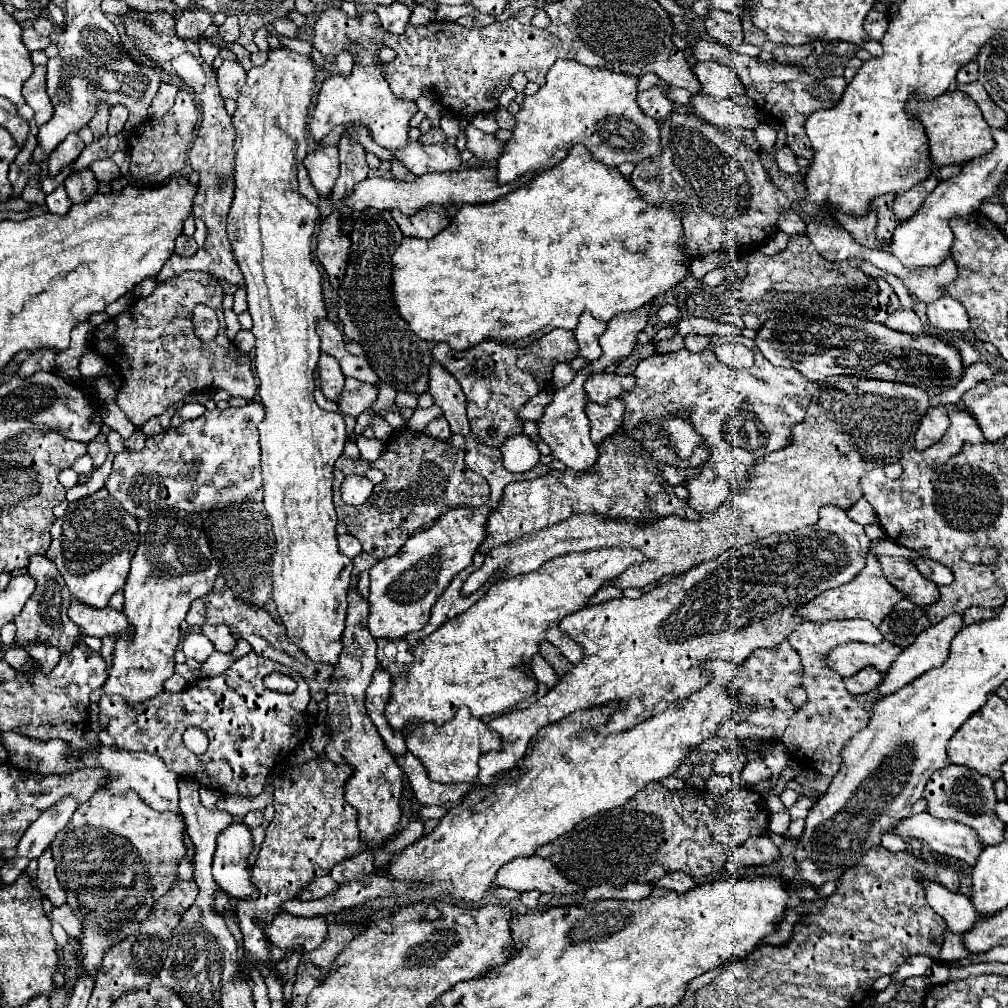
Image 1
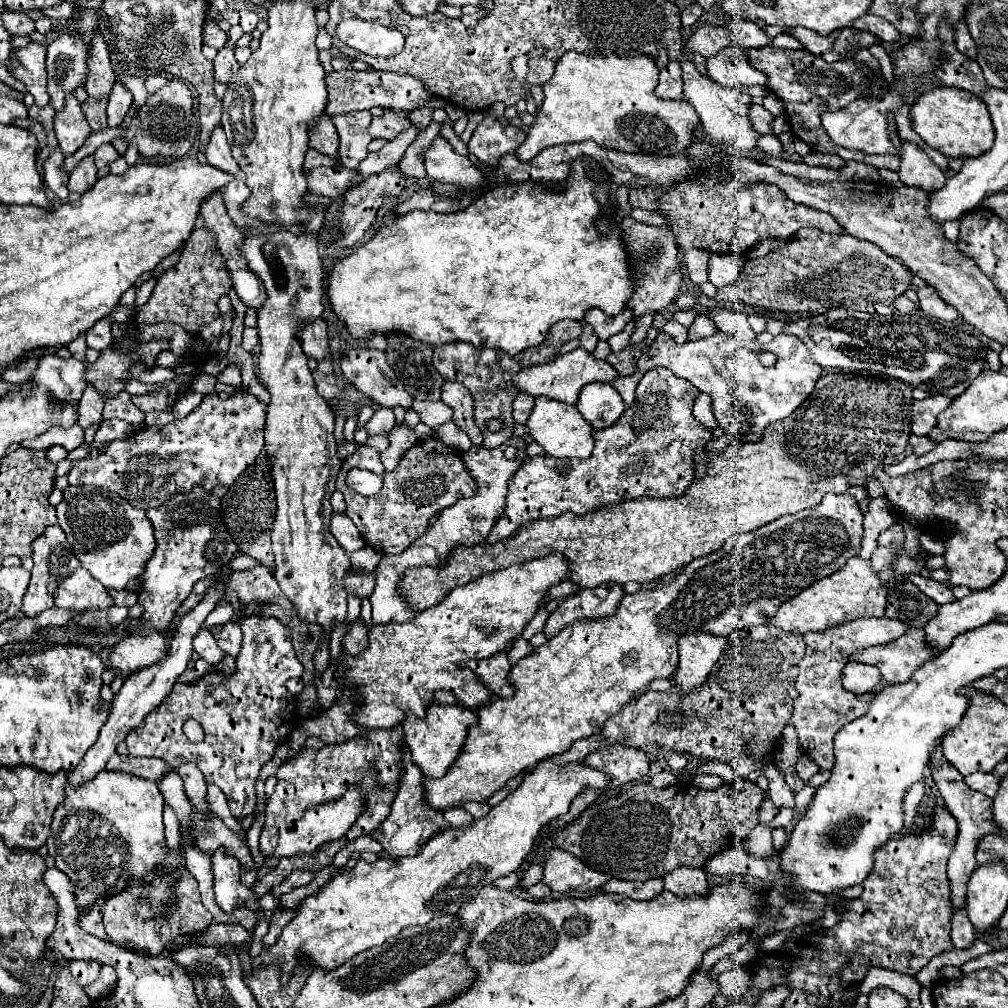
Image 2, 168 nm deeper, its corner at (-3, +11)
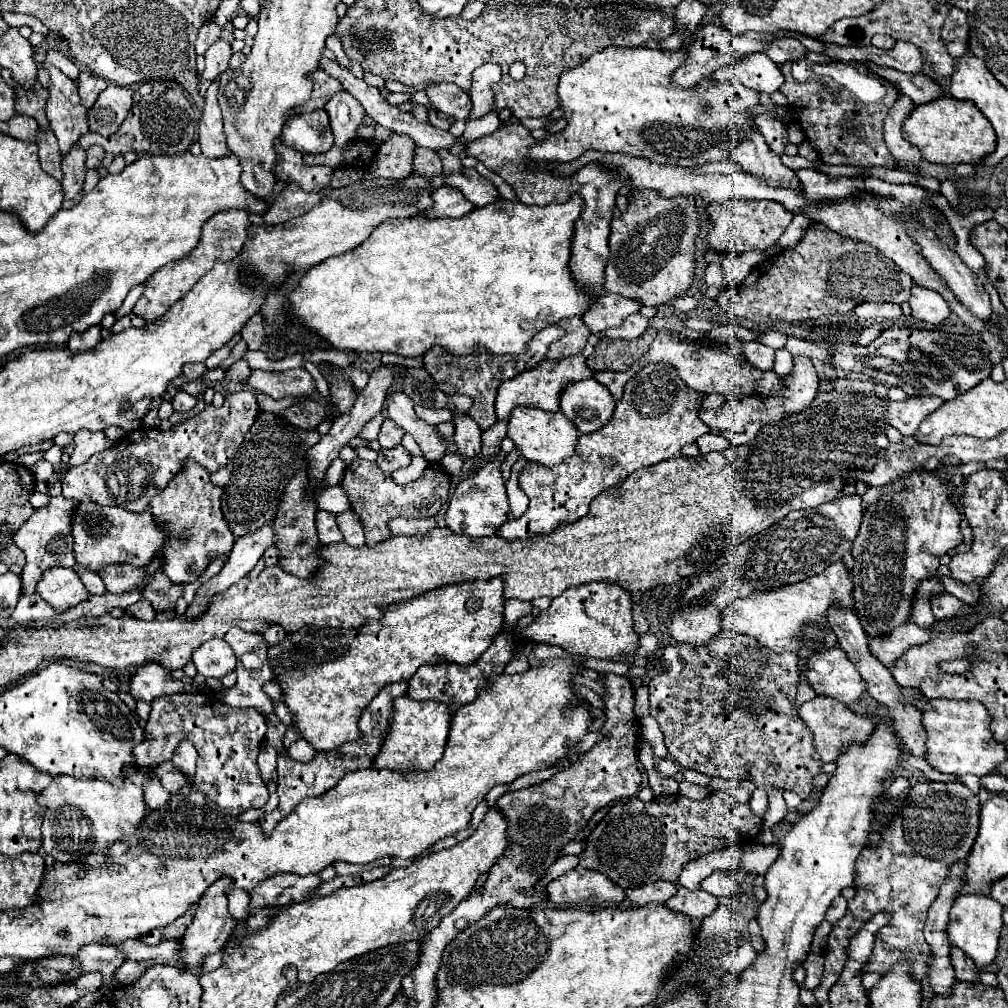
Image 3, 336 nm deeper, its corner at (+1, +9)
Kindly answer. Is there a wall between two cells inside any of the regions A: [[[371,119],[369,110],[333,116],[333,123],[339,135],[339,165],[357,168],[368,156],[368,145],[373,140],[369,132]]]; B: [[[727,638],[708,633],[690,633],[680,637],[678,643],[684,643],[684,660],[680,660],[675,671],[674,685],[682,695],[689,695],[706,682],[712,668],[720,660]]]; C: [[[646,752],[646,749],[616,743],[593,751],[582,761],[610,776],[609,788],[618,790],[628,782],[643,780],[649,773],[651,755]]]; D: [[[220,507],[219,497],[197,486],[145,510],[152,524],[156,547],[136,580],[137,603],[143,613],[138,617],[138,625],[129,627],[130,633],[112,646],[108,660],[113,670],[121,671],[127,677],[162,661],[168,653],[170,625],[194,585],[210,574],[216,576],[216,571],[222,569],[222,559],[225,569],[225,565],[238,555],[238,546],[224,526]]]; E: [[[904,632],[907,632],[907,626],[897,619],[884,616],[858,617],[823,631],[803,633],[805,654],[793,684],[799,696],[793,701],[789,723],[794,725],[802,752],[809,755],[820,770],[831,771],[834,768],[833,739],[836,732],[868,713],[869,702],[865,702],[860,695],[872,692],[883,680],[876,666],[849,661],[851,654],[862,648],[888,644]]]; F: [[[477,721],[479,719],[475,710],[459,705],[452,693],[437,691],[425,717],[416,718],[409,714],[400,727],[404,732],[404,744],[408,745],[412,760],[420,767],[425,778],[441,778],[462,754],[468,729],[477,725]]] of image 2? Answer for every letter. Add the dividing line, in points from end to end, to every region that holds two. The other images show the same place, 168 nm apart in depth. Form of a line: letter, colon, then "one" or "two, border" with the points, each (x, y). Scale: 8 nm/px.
A: one
B: one
C: one
D: one
E: two, border (848, 660), (841, 671), (841, 683), (848, 690), (859, 696)
F: one

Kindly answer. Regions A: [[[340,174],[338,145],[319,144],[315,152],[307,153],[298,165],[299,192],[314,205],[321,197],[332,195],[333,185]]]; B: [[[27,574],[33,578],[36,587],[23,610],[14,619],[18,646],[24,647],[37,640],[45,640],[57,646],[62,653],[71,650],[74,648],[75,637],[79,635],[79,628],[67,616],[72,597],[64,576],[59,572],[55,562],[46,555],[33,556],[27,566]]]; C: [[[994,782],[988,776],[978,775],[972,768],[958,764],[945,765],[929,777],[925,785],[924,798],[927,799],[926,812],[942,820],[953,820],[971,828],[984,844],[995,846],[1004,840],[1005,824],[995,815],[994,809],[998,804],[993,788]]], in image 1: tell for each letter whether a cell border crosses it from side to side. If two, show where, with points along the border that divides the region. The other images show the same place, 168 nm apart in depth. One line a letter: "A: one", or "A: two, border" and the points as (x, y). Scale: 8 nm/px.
A: two, border (302, 162), (312, 185), (322, 196)
B: one
C: one

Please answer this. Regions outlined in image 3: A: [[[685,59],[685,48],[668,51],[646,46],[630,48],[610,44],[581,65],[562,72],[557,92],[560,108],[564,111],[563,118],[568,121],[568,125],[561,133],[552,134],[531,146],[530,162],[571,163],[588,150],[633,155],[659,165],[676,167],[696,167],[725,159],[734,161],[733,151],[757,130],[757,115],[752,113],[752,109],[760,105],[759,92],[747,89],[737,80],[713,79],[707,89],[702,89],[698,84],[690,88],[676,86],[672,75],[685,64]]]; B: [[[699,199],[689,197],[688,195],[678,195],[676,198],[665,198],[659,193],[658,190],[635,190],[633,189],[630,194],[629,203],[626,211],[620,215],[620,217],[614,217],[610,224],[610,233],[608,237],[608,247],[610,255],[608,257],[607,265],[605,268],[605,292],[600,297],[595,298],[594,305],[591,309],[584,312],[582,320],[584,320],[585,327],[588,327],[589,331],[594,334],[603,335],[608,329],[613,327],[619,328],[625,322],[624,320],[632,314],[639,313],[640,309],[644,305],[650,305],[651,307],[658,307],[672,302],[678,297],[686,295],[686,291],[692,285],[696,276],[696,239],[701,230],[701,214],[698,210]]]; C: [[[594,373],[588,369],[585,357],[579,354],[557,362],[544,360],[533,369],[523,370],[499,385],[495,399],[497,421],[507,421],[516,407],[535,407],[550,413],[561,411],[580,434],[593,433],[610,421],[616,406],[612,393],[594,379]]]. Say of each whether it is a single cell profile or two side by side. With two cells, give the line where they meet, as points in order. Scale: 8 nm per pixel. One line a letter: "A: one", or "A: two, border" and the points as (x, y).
A: one
B: two, border (605, 292), (627, 296), (639, 301), (643, 305)
C: two, border (592, 377), (581, 378), (567, 385), (559, 395), (559, 410)

